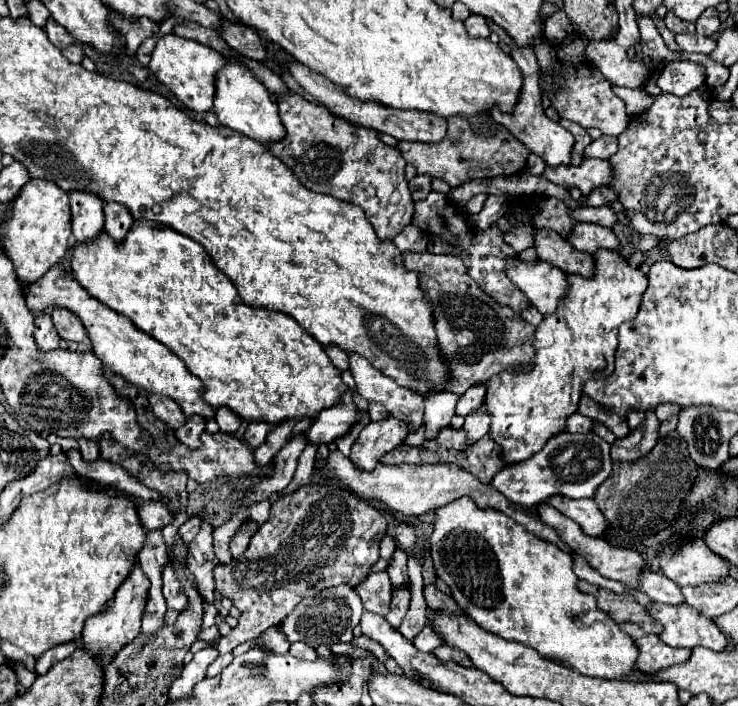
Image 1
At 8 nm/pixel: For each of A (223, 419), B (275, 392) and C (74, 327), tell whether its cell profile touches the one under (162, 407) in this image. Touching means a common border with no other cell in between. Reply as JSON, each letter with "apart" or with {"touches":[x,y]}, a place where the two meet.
{"A":"apart","B":"apart","C":"apart"}

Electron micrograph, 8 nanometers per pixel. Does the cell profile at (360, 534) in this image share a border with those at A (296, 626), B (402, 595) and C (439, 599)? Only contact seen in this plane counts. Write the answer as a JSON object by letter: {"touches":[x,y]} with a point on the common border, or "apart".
{"A":{"touches":[316,594]},"B":"apart","C":"apart"}

